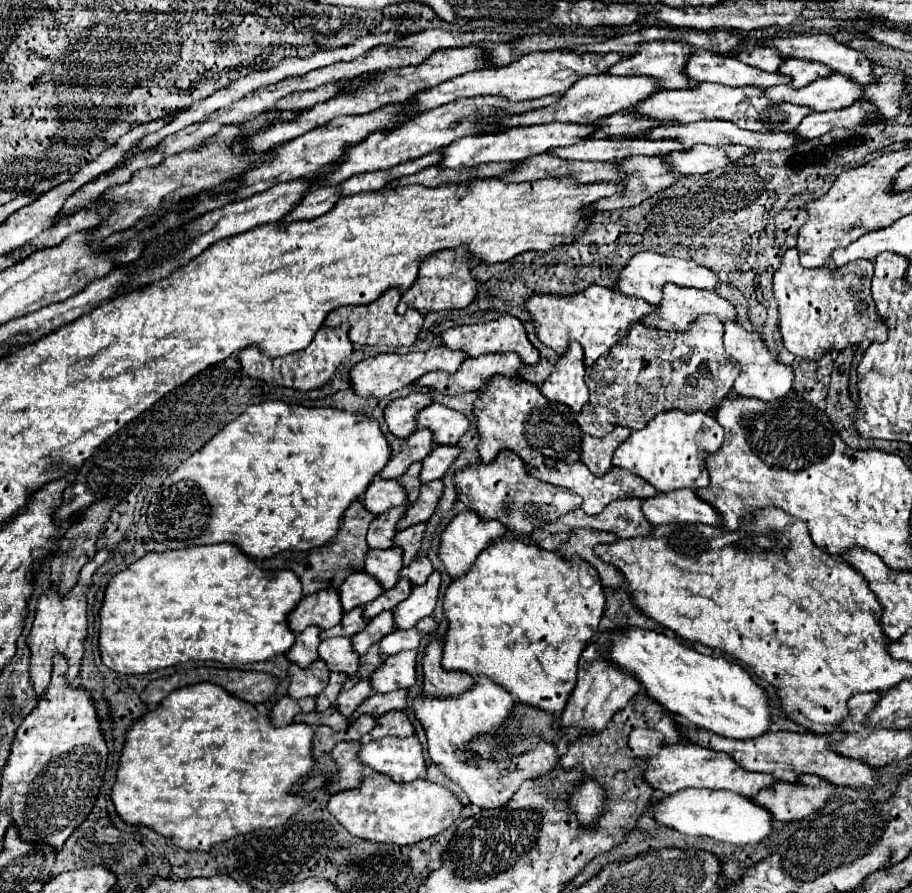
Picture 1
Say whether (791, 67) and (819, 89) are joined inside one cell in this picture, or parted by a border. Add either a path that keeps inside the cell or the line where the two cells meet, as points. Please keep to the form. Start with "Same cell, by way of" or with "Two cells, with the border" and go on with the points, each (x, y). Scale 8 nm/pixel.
Two cells, with the border (791, 85), (796, 88), (803, 88), (804, 86), (810, 85), (812, 82), (814, 82), (814, 80), (819, 80), (820, 78), (831, 76), (833, 73)

